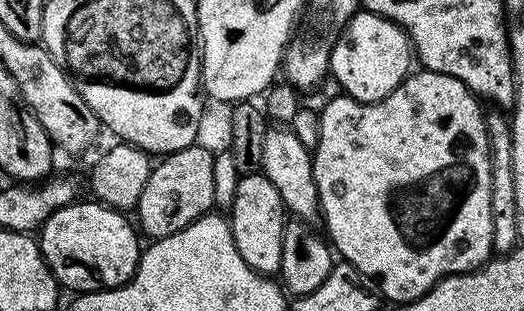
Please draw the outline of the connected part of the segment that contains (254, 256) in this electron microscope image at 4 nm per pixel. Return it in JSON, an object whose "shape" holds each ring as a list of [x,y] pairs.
{"shape":[[[261,172],[240,177],[234,204],[231,207],[231,232],[242,259],[264,276],[278,273],[283,247],[283,232],[287,223],[286,207],[280,193]]]}

